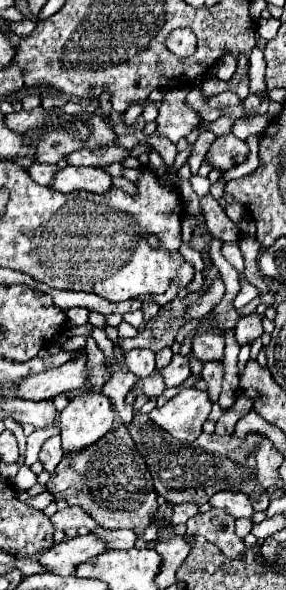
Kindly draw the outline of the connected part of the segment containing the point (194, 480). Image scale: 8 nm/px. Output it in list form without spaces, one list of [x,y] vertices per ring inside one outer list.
[[[139,397],[133,404],[133,423],[129,427],[129,433],[143,455],[147,469],[153,477],[153,487],[157,495],[165,497],[169,503],[195,503],[203,505],[209,501],[209,497],[217,491],[243,491],[245,495],[251,495],[251,505],[255,511],[265,511],[269,507],[267,493],[259,493],[255,485],[255,463],[249,461],[249,451],[243,447],[241,439],[235,437],[219,437],[219,435],[207,435],[201,433],[199,439],[193,443],[183,443],[171,435],[167,435],[161,427],[153,425],[147,414],[140,412],[147,402],[145,397]]]

